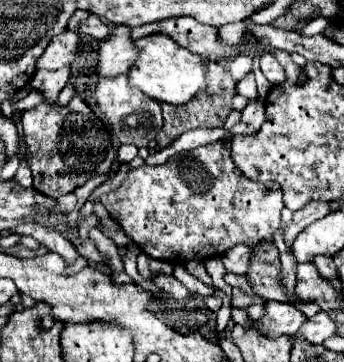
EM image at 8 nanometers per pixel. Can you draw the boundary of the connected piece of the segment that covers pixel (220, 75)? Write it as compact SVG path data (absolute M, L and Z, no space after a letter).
M204 61L204 63L208 67L208 87L204 87L204 91L198 91L198 95L196 95L196 99L192 99L192 103L186 103L184 107L168 107L162 103L164 127L156 135L158 147L168 147L180 133L196 129L196 127L206 127L206 129L222 127L226 117L230 115L232 97L236 95L236 83L238 81L234 81L230 71L226 67L222 67L220 63L208 63L208 61Z

